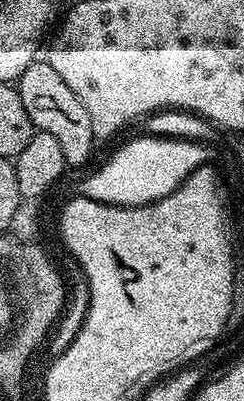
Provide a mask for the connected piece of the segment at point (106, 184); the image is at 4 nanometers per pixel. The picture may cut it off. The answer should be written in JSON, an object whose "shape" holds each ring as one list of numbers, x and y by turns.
{"shape":[[141,135,119,148,95,173,85,178,78,194,100,203,117,206,137,206,154,203,170,195,179,184,186,182,198,167,211,160,212,148,185,139,165,139]]}

